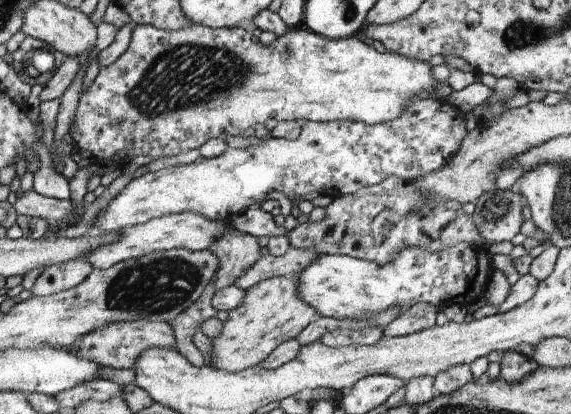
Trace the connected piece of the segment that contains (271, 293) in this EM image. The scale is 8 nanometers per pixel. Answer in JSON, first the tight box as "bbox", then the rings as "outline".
{"bbox":[208,275,317,373],"outline":[[[297,275],[277,276],[261,280],[252,288],[244,291],[245,297],[241,305],[228,311],[228,319],[223,323],[224,327],[221,328],[220,334],[210,339],[212,345],[211,364],[208,365],[229,373],[243,371],[248,367],[258,366],[277,346],[290,339],[295,339],[310,322],[317,318],[315,310],[297,294],[298,287]]]}

